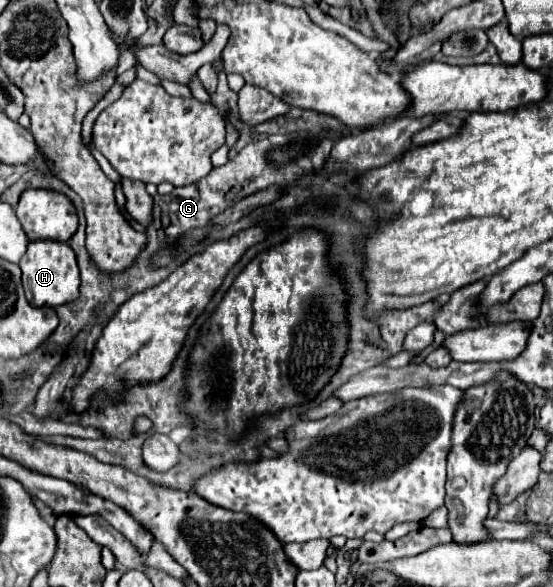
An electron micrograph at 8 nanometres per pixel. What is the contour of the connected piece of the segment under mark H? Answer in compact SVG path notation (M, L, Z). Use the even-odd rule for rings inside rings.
M30 241L19 267L22 271L21 279L26 299L33 307L59 307L79 297L79 267L75 261L75 253L68 244L58 241Z

